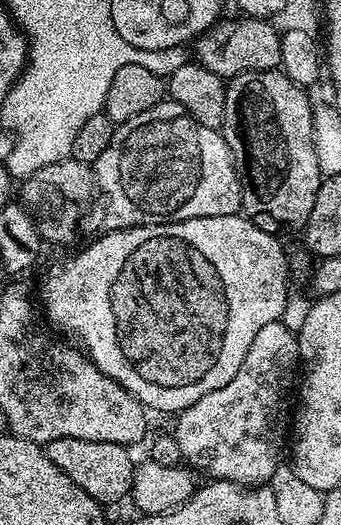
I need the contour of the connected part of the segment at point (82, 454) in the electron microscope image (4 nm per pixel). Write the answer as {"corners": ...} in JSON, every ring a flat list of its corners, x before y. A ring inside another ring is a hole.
{"corners":[[59,438,43,443,43,448,50,464,66,472,66,476,70,476,70,480,74,480,74,484,78,484,78,488,82,488,82,492,89,494,95,502,107,504,129,497,134,469,134,461,132,462,131,456,128,455,131,454,129,447,98,440]]}

